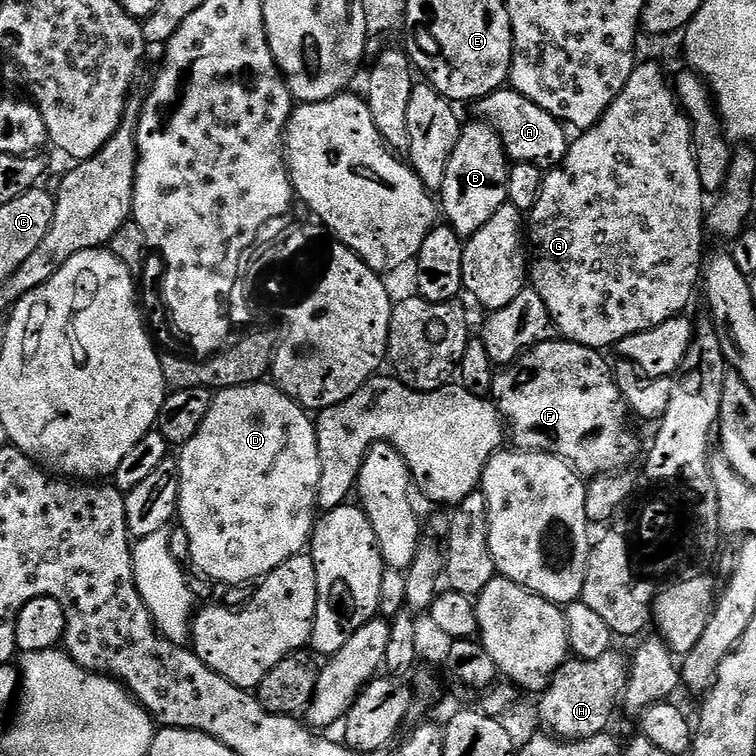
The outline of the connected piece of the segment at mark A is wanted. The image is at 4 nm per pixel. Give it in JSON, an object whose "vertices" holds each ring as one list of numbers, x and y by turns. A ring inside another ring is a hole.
{"vertices":[[511,86,499,88,497,92,475,101,474,108,480,115,477,117,490,125,502,138,509,161,518,164,530,162,545,170,564,163,570,143,569,129,550,114,546,114,542,106,534,106,530,98,515,92]]}

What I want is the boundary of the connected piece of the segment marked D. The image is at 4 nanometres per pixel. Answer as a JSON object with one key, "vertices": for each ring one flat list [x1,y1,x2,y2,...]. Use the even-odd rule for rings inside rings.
{"vertices":[[272,382,247,384,237,388,219,389,212,397,210,414,206,414,206,422,198,426,198,434,190,438,178,453,180,461,180,507,178,509,178,524,184,527,184,536,188,539,188,556,192,564,204,576,217,580,224,586,244,586,247,580,259,581,274,571,282,562,301,555,309,547,312,539,312,529,318,519,318,490,320,489,320,475,322,462,318,454,318,438,313,417,301,408,295,400,289,398,281,388]]}

